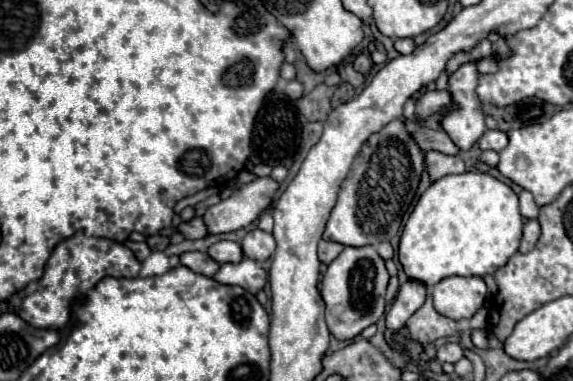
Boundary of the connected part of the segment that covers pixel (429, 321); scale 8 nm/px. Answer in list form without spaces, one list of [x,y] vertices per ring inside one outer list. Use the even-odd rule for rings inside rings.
[[[430,292],[426,296],[426,302],[406,322],[406,328],[410,332],[412,342],[422,344],[424,348],[428,348],[440,338],[450,338],[458,334],[458,322],[436,312],[436,308],[432,306]]]

